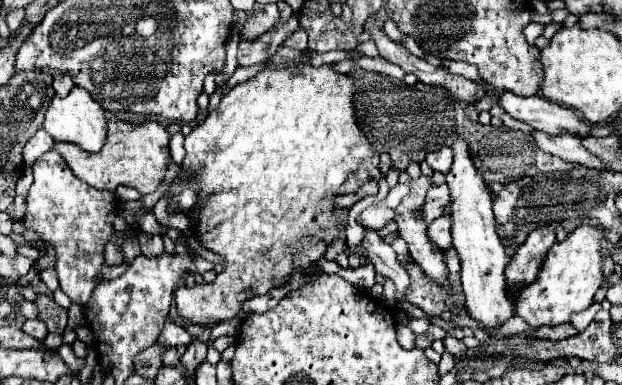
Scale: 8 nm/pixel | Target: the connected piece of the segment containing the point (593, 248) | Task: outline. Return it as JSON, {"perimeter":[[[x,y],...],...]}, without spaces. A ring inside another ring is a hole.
{"perimeter":[[[581,224],[567,236],[567,240],[555,242],[549,248],[537,280],[529,284],[523,290],[521,298],[515,302],[517,314],[531,328],[539,328],[543,324],[549,326],[565,324],[569,322],[573,312],[585,310],[593,304],[595,292],[605,284],[605,274],[603,274],[605,254],[601,250],[601,236],[603,228],[593,224]]]}

